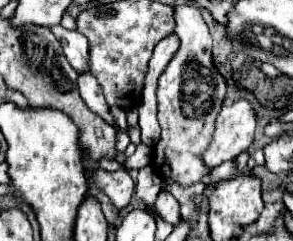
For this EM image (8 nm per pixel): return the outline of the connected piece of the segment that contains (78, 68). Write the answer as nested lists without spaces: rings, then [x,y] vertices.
[[[56,25],[52,29],[52,33],[60,41],[60,45],[64,49],[64,57],[74,67],[74,71],[78,75],[90,71],[90,65],[88,65],[90,57],[88,57],[88,41],[86,41],[86,37],[82,33],[78,33],[78,31],[68,31],[62,25]]]

